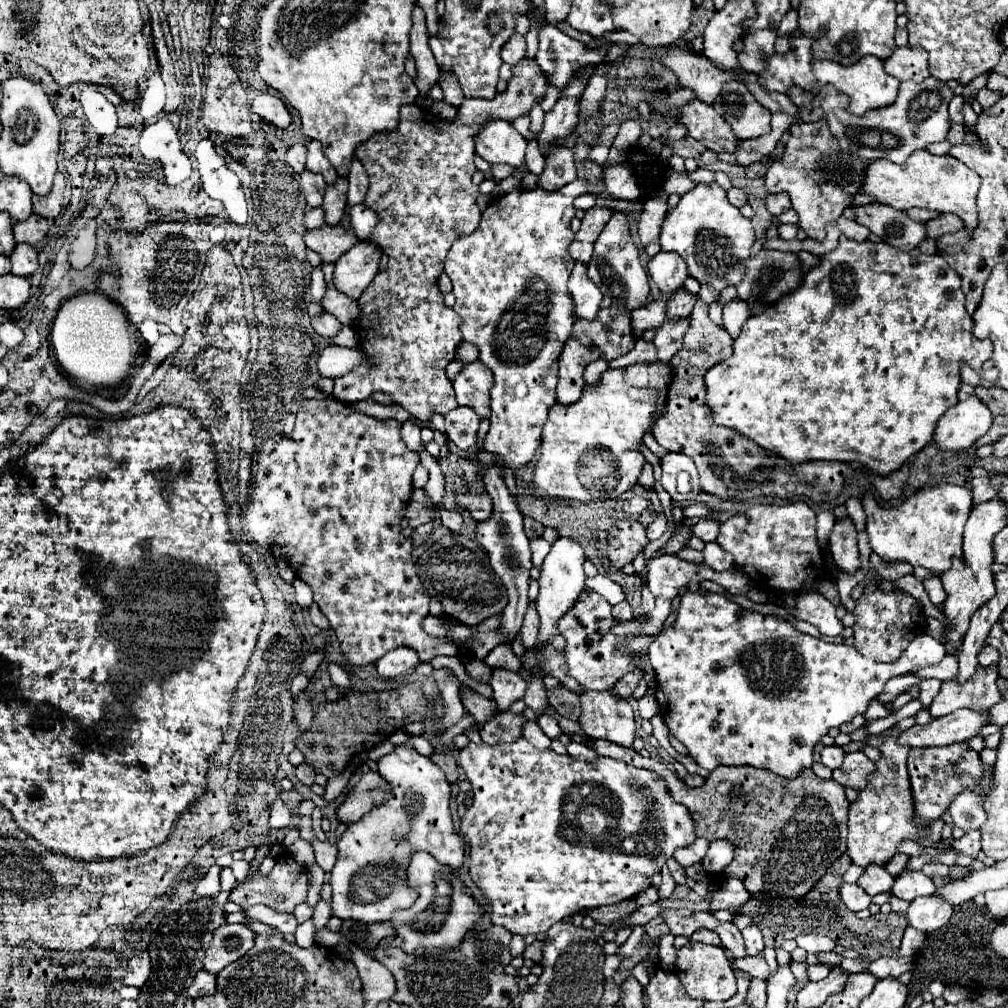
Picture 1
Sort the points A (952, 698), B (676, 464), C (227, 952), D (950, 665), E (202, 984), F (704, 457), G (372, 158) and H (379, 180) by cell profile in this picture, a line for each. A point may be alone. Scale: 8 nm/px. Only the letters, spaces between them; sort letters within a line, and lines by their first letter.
A
B
C
D
E
F
G H

